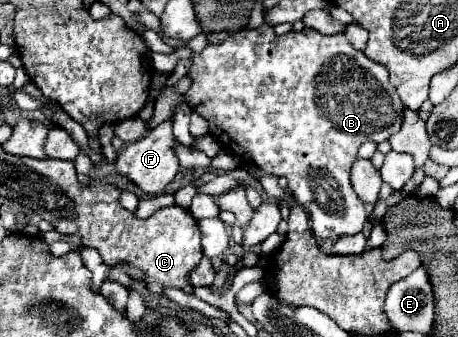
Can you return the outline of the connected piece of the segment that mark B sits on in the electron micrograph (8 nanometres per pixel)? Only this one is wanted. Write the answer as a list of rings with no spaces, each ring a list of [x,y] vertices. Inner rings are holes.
[[[263,23],[261,27],[257,29],[241,29],[233,35],[229,35],[227,39],[219,41],[219,43],[207,43],[207,47],[197,55],[193,53],[191,57],[191,67],[187,71],[187,77],[191,79],[191,87],[189,91],[185,93],[185,99],[187,99],[187,105],[199,113],[201,117],[205,117],[209,121],[209,129],[211,129],[211,135],[213,139],[221,145],[221,149],[225,151],[231,151],[235,153],[241,161],[247,161],[247,163],[255,163],[257,167],[261,167],[263,171],[267,173],[273,173],[273,175],[279,175],[279,177],[285,177],[289,181],[289,189],[293,191],[295,195],[295,201],[299,205],[303,205],[311,217],[311,229],[315,233],[315,237],[319,239],[329,239],[329,237],[345,237],[345,235],[355,235],[355,233],[361,233],[363,231],[363,225],[367,223],[367,217],[365,217],[365,205],[363,201],[355,195],[351,183],[349,183],[349,169],[351,169],[351,163],[357,159],[357,149],[365,143],[365,141],[373,141],[373,143],[381,143],[381,141],[387,141],[395,131],[401,129],[403,125],[403,113],[405,113],[405,105],[403,101],[399,99],[399,95],[395,93],[395,87],[393,83],[389,81],[389,71],[371,61],[365,53],[357,51],[345,35],[333,35],[333,37],[325,37],[325,35],[319,35],[315,29],[303,29],[303,31],[289,31],[285,35],[275,35],[273,27]]]

